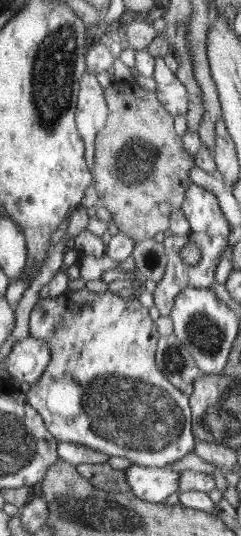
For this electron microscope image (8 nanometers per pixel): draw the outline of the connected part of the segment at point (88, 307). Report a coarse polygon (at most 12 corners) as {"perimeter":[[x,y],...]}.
{"perimeter":[[37,299],[24,389],[57,440],[135,465],[193,456],[191,393],[147,307]]}

